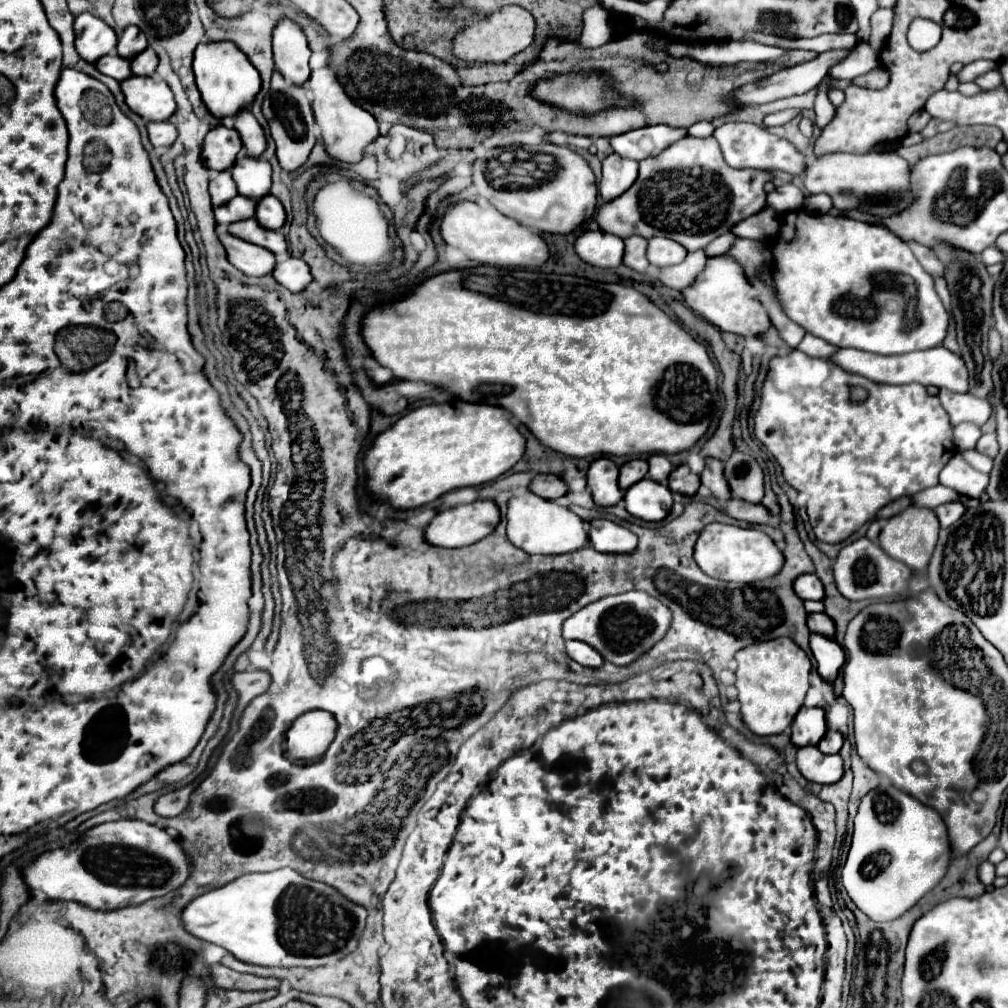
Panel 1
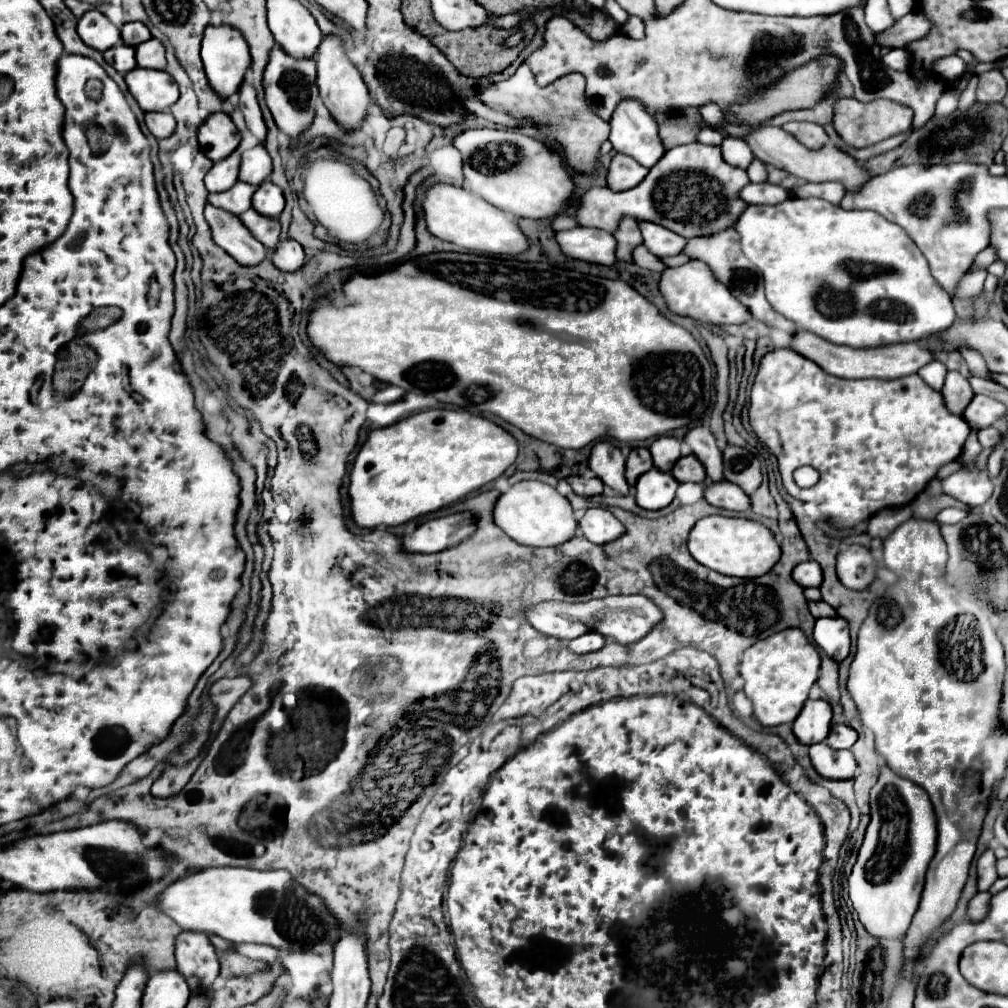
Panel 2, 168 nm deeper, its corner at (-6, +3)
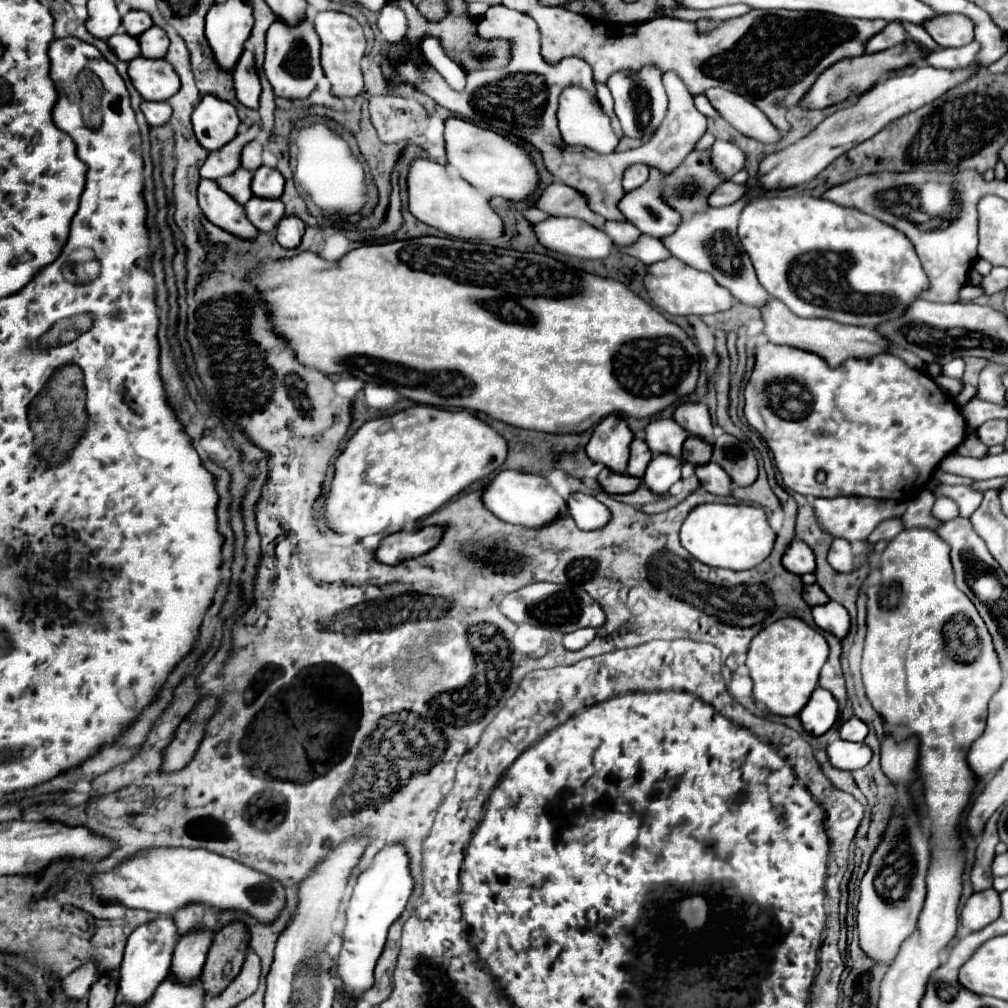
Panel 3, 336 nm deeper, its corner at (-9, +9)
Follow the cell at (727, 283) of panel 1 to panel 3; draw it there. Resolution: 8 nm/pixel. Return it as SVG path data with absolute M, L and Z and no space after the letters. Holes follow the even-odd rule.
M668 258L668 260L648 266L644 284L646 284L646 290L652 298L652 302L658 308L666 310L668 314L676 314L676 316L690 316L690 314L704 316L704 314L724 312L724 310L730 310L734 304L734 296L726 288L718 286L710 274L700 272L700 270L684 264L678 258Z

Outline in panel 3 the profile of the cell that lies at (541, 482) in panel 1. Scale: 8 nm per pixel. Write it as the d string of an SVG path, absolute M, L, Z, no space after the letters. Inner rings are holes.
M604 468L598 474L598 484L608 494L628 494L628 492L638 488L640 478L634 478L634 476L628 476L628 474L614 474L612 470Z

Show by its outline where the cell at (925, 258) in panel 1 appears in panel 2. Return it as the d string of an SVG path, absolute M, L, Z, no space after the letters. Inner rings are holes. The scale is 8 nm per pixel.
M975 270L975 272L967 272L961 282L959 282L959 288L957 288L957 300L959 298L971 298L975 294L979 294L983 290L983 282L987 278L987 272L985 270Z

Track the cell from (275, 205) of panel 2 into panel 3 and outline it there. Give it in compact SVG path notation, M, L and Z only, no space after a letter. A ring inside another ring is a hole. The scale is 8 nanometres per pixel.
M260 166L254 172L252 180L252 192L258 198L280 198L284 192L284 178L278 170Z

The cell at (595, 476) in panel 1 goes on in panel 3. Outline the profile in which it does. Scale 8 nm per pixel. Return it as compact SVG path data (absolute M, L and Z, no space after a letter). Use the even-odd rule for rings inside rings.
M610 416L604 418L592 432L592 438L586 446L586 452L592 462L604 464L616 474L624 474L630 456L632 432L624 418Z

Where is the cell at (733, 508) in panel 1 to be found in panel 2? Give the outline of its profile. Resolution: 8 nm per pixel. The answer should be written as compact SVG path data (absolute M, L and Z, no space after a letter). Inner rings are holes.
M727 480L705 484L703 496L711 506L725 508L731 512L747 512L751 506L749 496L739 486L727 482Z

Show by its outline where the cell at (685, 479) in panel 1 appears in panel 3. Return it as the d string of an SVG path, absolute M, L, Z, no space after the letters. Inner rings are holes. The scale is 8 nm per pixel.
M690 436L684 442L684 450L682 450L682 460L692 464L692 466L704 466L710 462L712 456L712 446L708 446L706 442L702 442L700 438Z

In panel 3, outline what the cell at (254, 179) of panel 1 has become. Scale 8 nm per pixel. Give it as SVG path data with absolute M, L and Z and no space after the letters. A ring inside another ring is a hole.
M252 140L246 144L246 148L242 150L242 168L254 172L262 166L262 142Z

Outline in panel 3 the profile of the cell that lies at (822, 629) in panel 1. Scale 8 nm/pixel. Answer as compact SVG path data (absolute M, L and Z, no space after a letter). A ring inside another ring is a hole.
M818 584L804 586L804 600L808 602L808 606L820 606L820 604L830 602L830 598L826 598L826 594L820 590Z

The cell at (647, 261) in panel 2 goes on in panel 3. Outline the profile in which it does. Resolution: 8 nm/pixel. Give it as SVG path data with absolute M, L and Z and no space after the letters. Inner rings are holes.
M606 222L604 232L612 238L616 246L632 246L642 236L642 232L630 222Z

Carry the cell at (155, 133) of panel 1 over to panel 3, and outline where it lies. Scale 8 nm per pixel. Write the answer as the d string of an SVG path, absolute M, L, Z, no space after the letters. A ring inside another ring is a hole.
M144 100L140 108L142 108L142 112L144 112L150 126L162 126L172 116L172 108L170 108L168 102L146 102Z

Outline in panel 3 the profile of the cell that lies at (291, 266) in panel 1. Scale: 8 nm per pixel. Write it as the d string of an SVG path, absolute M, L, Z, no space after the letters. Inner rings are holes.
M286 216L282 218L282 222L278 224L278 244L286 250L298 248L302 242L302 236L306 232L306 224L296 218L296 216Z

